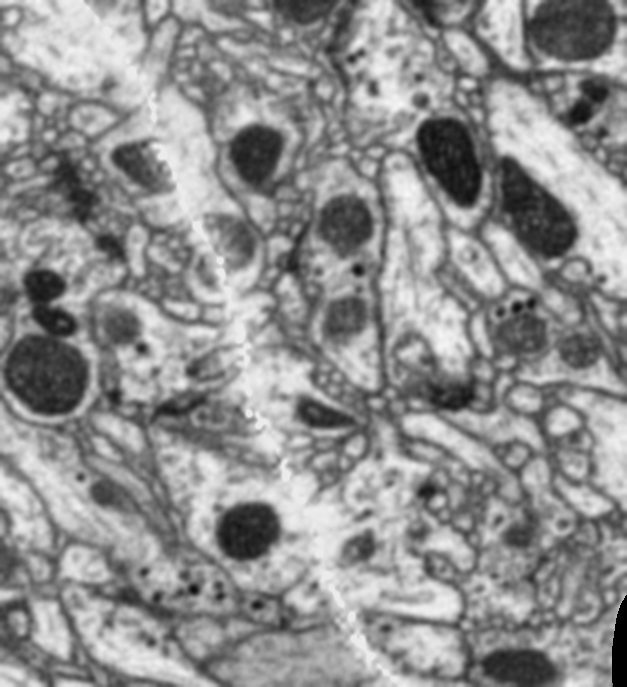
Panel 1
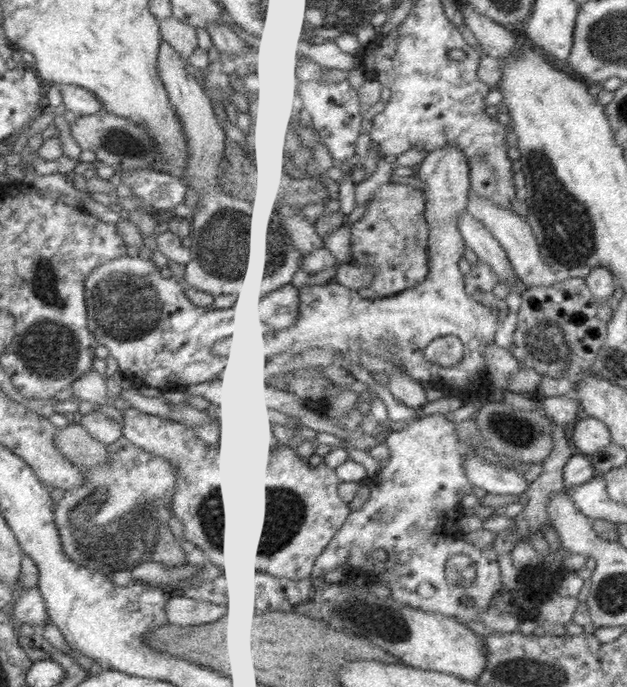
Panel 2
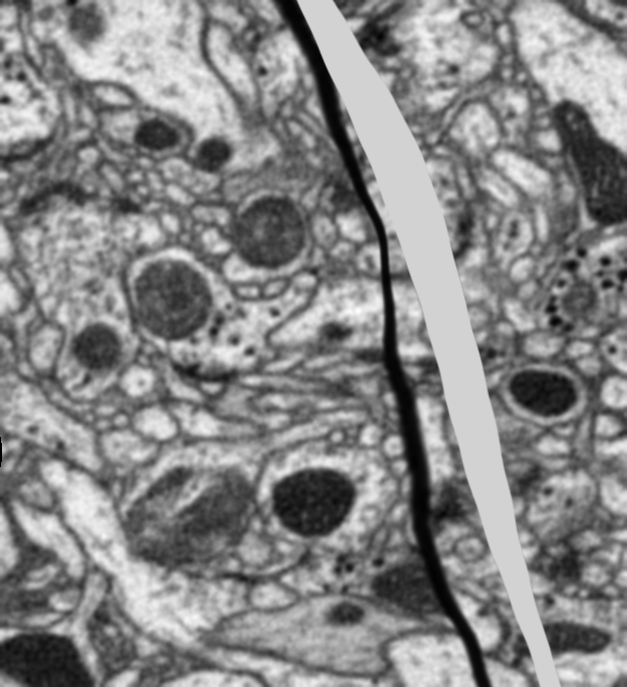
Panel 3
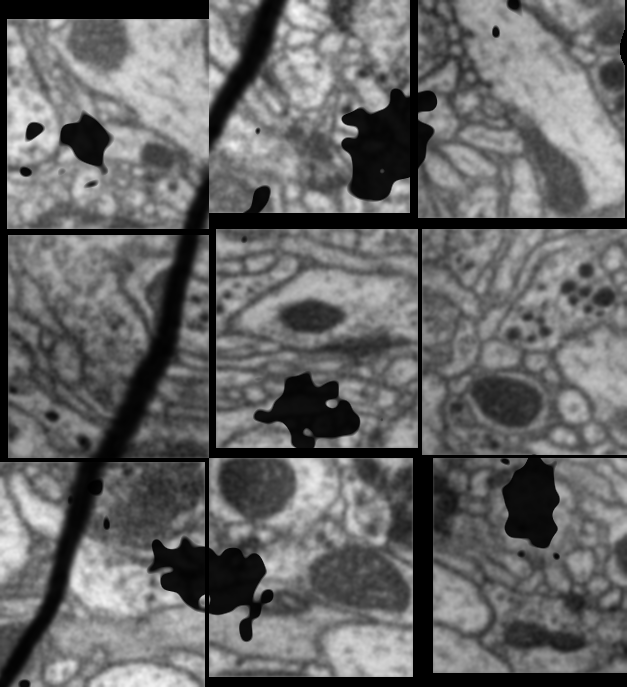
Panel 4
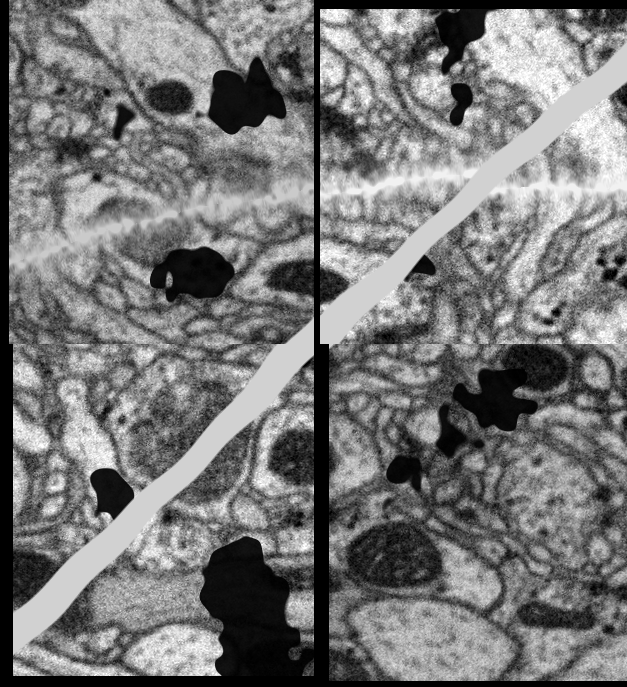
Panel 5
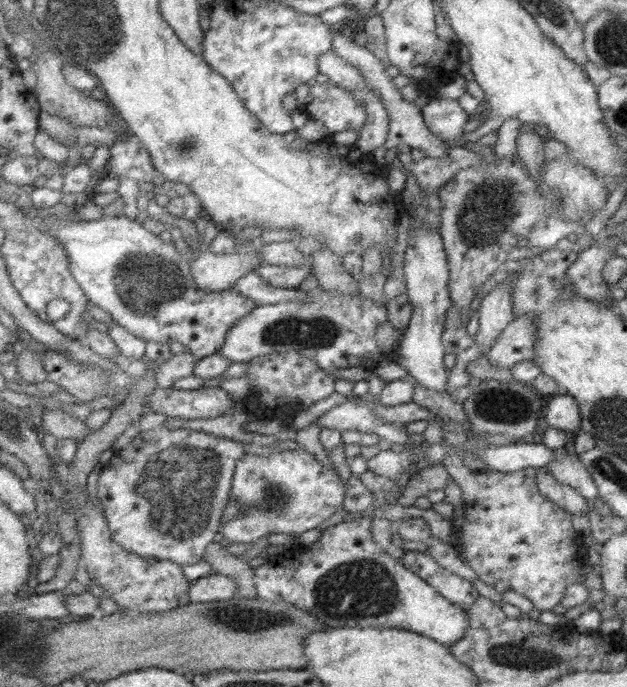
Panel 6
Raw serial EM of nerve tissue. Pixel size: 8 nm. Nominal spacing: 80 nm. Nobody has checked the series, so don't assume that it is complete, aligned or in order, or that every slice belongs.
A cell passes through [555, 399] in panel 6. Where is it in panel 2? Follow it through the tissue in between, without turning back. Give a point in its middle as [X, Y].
[588, 436]

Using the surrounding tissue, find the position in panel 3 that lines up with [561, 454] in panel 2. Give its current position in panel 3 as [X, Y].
[594, 413]

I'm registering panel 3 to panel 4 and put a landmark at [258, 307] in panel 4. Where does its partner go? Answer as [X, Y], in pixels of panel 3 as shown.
[282, 329]

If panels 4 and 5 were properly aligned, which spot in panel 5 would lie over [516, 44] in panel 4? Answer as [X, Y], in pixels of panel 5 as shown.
[514, 22]

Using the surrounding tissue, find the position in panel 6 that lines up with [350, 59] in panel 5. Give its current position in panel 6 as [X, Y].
[367, 99]

